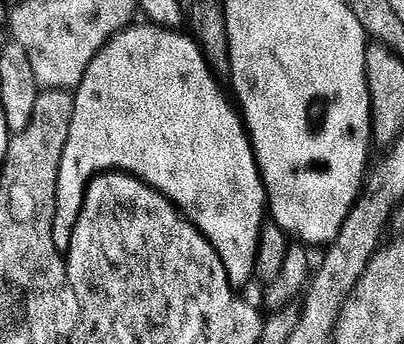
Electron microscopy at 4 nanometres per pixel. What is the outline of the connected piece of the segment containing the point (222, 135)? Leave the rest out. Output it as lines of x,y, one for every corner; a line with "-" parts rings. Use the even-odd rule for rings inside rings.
144,23
145,25
137,25
134,24
132,27
126,27
121,30
121,32
116,33
113,38
110,39
108,43
106,43
105,48
98,53
96,59
93,60
89,64
89,70
85,72
85,78
81,80
81,84
77,86
75,90
75,96
73,99
73,122
71,123
71,131
69,132
69,142
65,144
65,154
61,157
61,170
59,171
59,179
56,182
55,193
58,194
57,202
55,202
55,208
57,210
57,223
55,226
55,232
58,236
57,238
57,248
61,251
68,250
71,241
70,234
72,234
73,229
76,227
77,217
80,215
81,205
85,201
85,193
89,189
89,183
93,180
94,177
102,174
102,173
112,173
114,171
118,173
129,173
133,177
137,177
141,181
145,181
153,189
158,189
163,195
167,195
171,200
176,203
178,207
181,209
181,213
188,219
191,224
199,230
199,232
204,233
205,237
213,237
213,247
215,247
215,251
219,255
219,259
223,259
223,263
225,264
226,271
229,272
229,279
233,283
234,290
241,291
241,288
244,287
245,284
250,280
251,282
255,277
255,270
257,268
257,244
259,243
259,239
261,238
261,229
264,225
267,224
267,194
265,192
265,183
261,180
261,169
257,166
257,157
253,153
253,142
249,140
249,134
245,127
245,122
238,110
235,108
234,102
230,100
227,96
225,98
225,93
221,90
222,82
218,80
215,76
212,69
210,69
209,65
205,61
205,57
201,54
201,46
197,44
196,40
192,36
186,35
184,37
183,32
174,31
172,29
166,28
158,28
156,25
152,23

